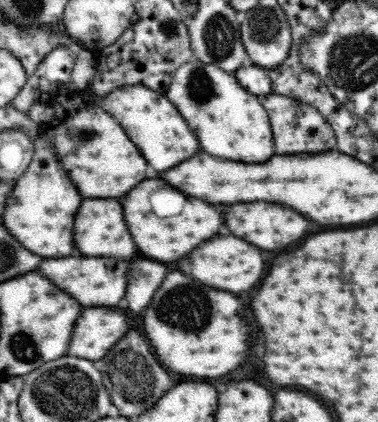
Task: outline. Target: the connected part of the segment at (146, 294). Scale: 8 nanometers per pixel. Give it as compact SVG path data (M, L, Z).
M135 260L127 274L127 288L121 302L131 310L143 310L167 276L167 268L153 260Z

